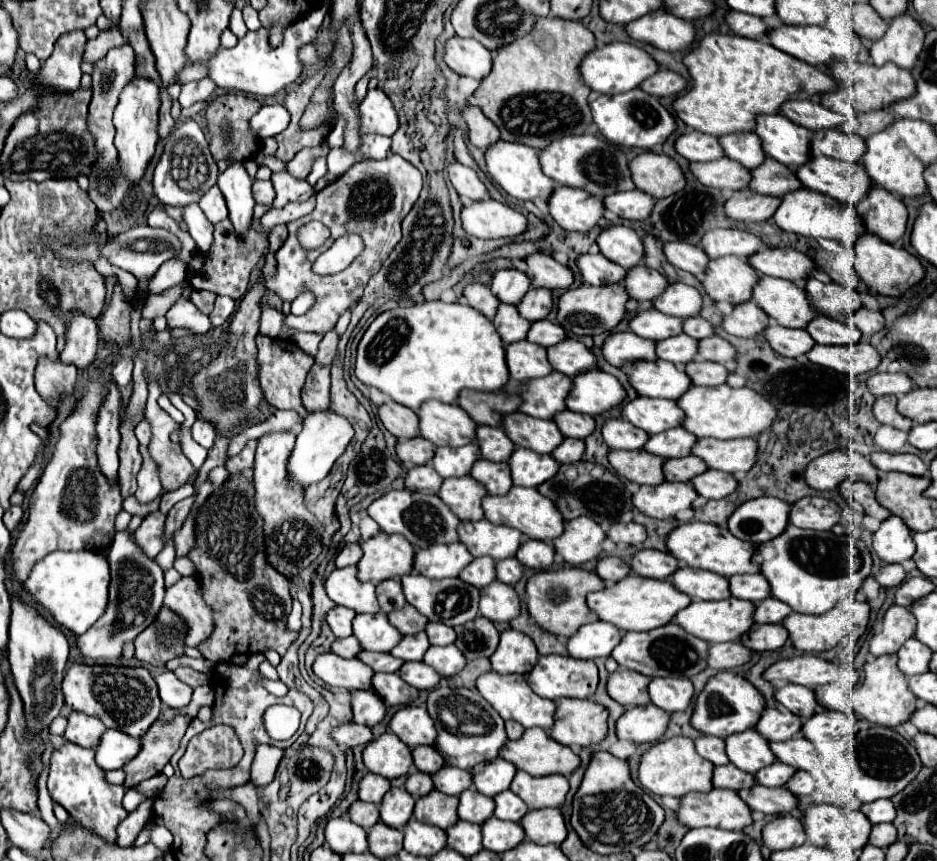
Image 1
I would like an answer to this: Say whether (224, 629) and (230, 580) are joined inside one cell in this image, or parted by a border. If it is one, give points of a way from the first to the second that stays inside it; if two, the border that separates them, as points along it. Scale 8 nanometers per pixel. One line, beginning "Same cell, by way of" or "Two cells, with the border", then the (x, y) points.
Same cell, by way of (236, 605)

